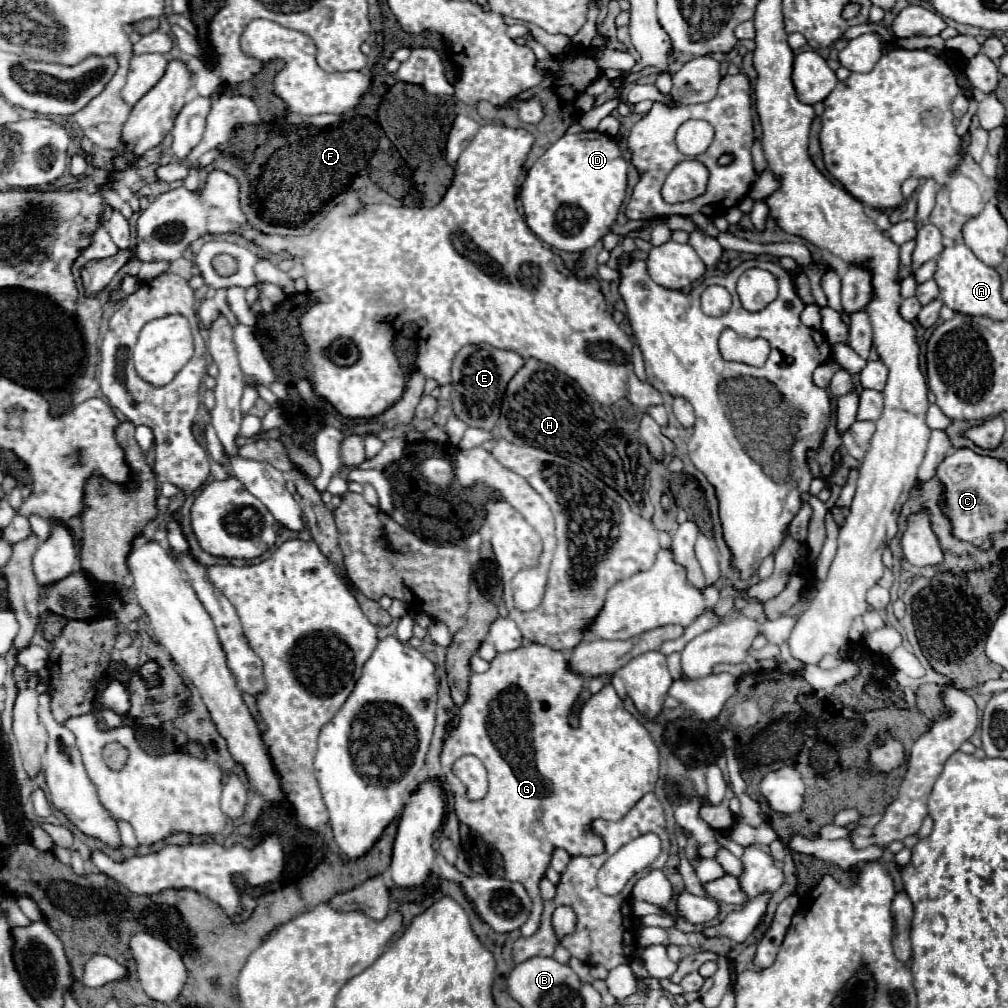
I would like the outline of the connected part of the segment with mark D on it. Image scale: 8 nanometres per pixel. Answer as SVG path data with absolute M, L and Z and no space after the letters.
M600 131L566 133L530 167L520 193L526 225L558 251L586 251L616 221L626 197L628 163L616 141Z

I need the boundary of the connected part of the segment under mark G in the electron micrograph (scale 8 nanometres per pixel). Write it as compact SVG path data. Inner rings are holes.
M532 643L510 653L498 653L486 673L470 675L468 699L456 709L456 713L460 713L460 723L442 743L440 761L446 783L454 795L456 817L502 853L506 879L522 883L532 899L532 913L520 929L525 937L533 935L540 925L542 897L538 881L550 865L554 847L562 847L570 855L602 853L604 843L590 831L590 821L596 817L622 819L646 793L654 791L658 781L658 747L646 727L626 711L622 699L610 683L586 701L586 707L582 707L580 713L580 727L570 727L568 711L572 709L582 683L584 679L570 671L566 653L554 651L546 645ZM468 753L480 757L490 781L486 797L474 803L466 799L466 789L462 789L462 783L452 773L454 759Z

